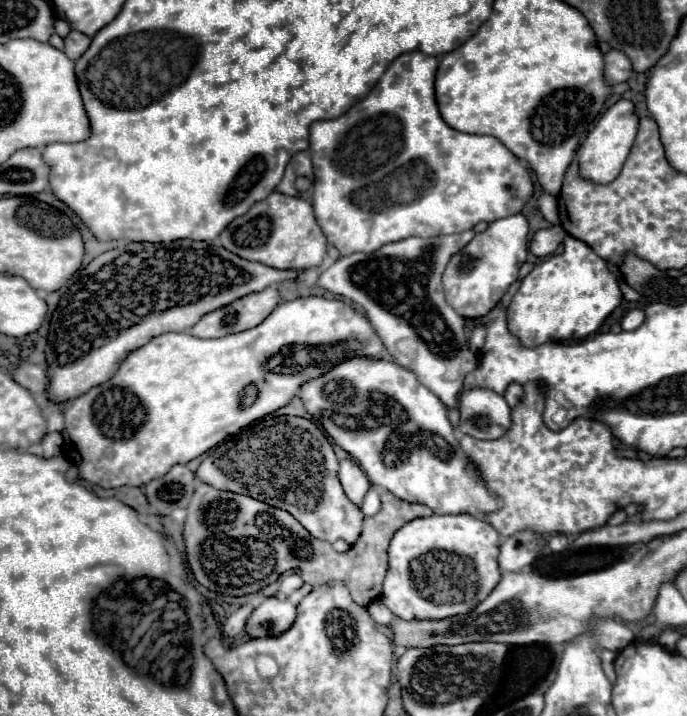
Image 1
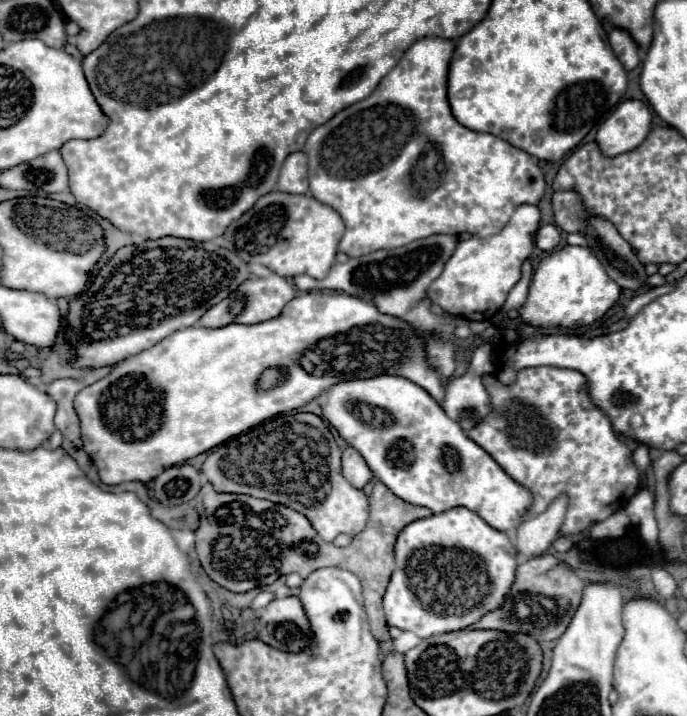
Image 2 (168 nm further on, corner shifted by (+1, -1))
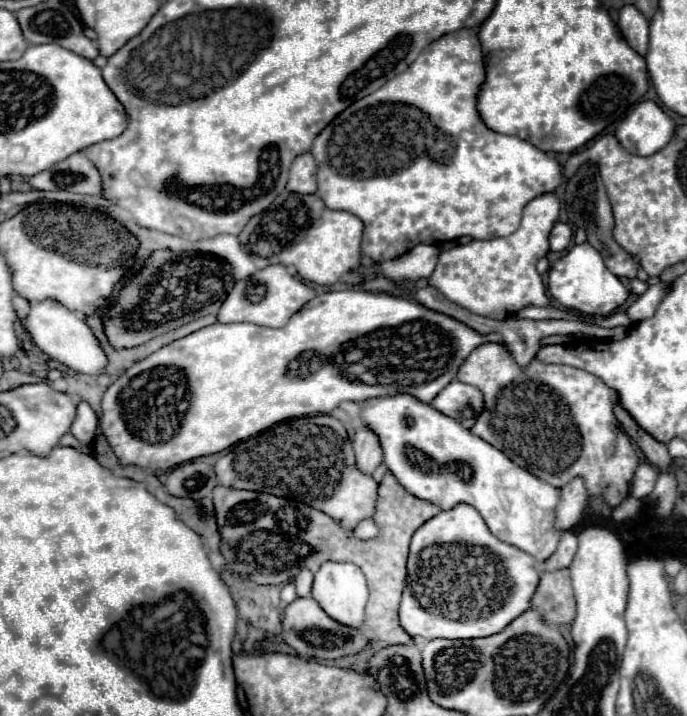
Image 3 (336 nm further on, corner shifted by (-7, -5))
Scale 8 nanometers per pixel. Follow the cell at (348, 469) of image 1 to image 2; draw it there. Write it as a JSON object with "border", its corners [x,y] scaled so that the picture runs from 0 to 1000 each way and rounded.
{"border":[[[509,622],[498,633],[498,661],[521,683],[527,683],[541,669],[541,658],[533,649],[530,638],[515,624],[509,624]]]}

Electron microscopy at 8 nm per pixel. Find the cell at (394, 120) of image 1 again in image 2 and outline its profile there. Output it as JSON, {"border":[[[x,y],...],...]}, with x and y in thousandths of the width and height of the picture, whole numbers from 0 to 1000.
{"border":[[[617,52],[617,54],[606,57],[588,74],[588,80],[579,85],[579,91],[553,113],[553,119],[541,127],[539,135],[489,158],[477,172],[460,177],[451,186],[451,191],[443,203],[443,214],[448,216],[448,233],[451,233],[451,242],[448,242],[451,272],[457,278],[463,278],[466,284],[480,286],[483,292],[489,292],[495,297],[495,303],[501,303],[504,325],[495,337],[495,351],[501,351],[507,359],[524,359],[530,353],[544,353],[547,348],[576,348],[582,342],[594,342],[594,337],[617,334],[617,331],[638,328],[638,325],[667,328],[667,325],[681,323],[684,328],[719,328],[719,325],[731,323],[731,317],[739,311],[739,306],[745,303],[745,297],[754,286],[783,284],[789,278],[795,253],[792,253],[792,239],[786,236],[783,222],[777,216],[769,216],[766,211],[742,203],[739,197],[734,197],[722,189],[687,183],[661,166],[655,144],[652,144],[652,96],[655,96],[655,82],[658,82],[661,66],[664,66],[661,54],[643,54],[643,52]]]}

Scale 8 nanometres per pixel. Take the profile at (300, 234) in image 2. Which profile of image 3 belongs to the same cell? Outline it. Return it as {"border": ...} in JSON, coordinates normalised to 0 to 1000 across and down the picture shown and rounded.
{"border":[[[413,267],[387,295],[361,309],[346,334],[358,353],[370,353],[381,362],[381,367],[373,367],[378,376],[402,367],[428,370],[443,392],[486,398],[507,378],[524,373],[527,320],[530,314],[518,300],[477,292],[463,272]]]}

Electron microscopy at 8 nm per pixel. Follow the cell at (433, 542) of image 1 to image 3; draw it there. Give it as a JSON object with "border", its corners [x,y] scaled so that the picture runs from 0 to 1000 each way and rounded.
{"border":[[[670,703],[670,708],[640,714],[600,750],[594,811],[582,842],[582,873],[594,887],[617,892],[690,892],[728,884],[771,848],[771,837],[783,820],[783,797],[777,786],[780,781],[766,770],[719,750],[687,705]]]}

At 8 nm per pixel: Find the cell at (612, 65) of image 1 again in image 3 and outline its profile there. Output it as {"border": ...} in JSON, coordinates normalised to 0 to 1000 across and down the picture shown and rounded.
{"border":[[[911,7],[902,13],[900,38],[911,60],[937,80],[943,71],[943,29],[937,21],[923,7]]]}

